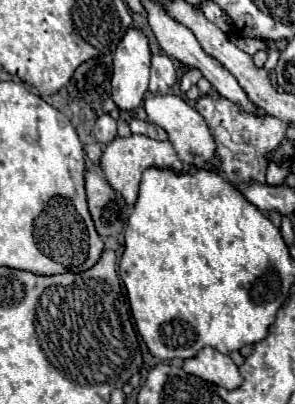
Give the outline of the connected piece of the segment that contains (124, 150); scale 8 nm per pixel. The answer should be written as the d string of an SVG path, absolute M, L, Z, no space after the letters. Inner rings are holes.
M132 134L130 138L116 136L102 154L102 170L104 170L110 186L122 194L122 198L126 200L128 206L136 204L140 176L146 168L172 168L174 172L184 172L184 164L178 160L176 150L172 148L170 142L158 142L148 136L140 136L140 134Z

